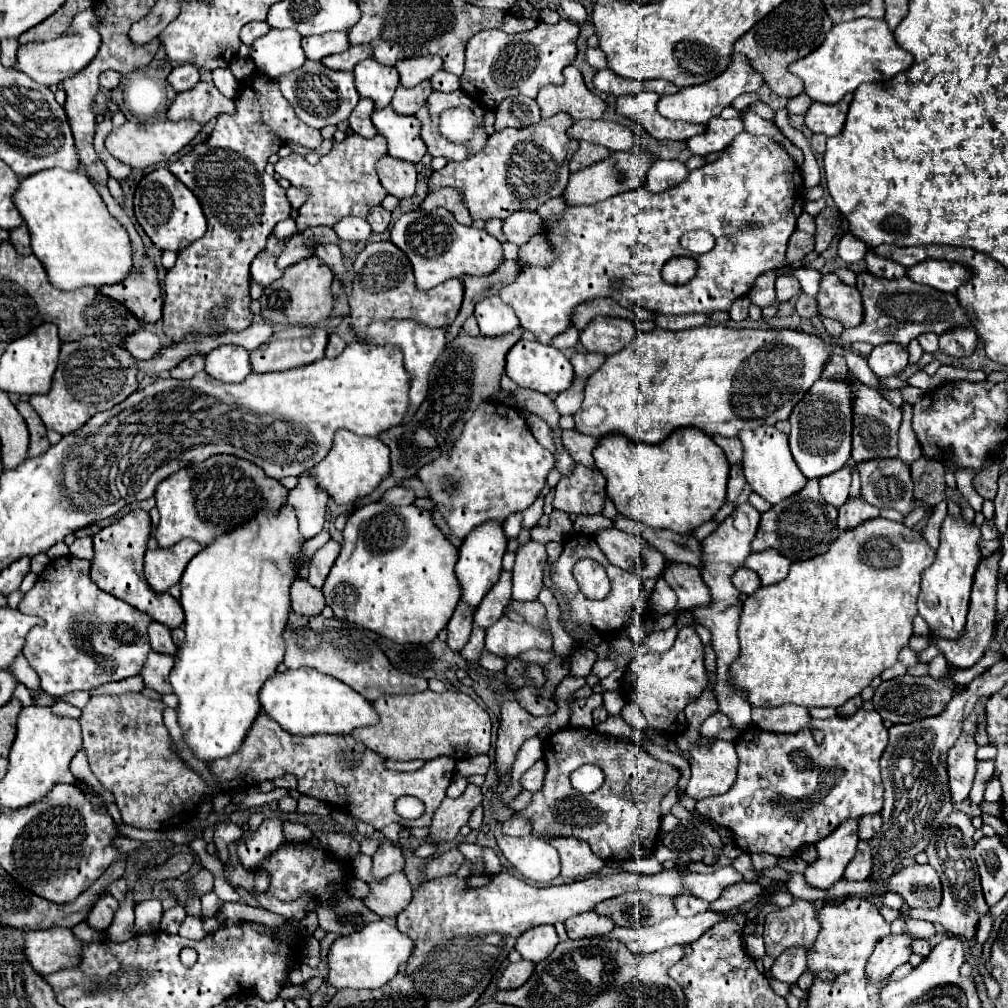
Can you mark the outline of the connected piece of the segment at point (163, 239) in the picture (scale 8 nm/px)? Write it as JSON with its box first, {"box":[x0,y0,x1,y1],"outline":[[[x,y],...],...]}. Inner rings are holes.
{"box":[135,168,207,252],"outline":[[[157,168],[141,178],[135,190],[135,218],[151,238],[151,242],[161,250],[179,252],[191,242],[199,240],[207,230],[207,220],[201,210],[199,200],[193,192],[183,186],[167,168]]]}

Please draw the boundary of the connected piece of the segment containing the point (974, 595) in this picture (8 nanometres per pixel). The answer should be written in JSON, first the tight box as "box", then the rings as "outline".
{"box":[930,554,1001,668],"outline":[[[993,554],[989,558],[983,558],[981,564],[979,564],[979,568],[977,568],[973,590],[971,590],[971,604],[969,604],[967,624],[965,624],[963,636],[959,640],[930,637],[930,645],[934,644],[941,648],[941,653],[945,654],[945,658],[950,663],[951,668],[971,668],[989,650],[989,644],[991,644],[993,632],[995,632],[995,594],[997,594],[997,568],[999,568],[999,560],[1001,560],[1001,556]]]}

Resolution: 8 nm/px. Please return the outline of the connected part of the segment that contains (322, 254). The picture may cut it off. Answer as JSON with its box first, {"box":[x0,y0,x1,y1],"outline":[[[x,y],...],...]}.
{"box":[315,244,345,278],"outline":[[[327,244],[327,246],[315,246],[315,254],[333,270],[333,274],[337,274],[339,278],[343,278],[345,274],[345,266],[341,262],[341,252],[337,244]]]}

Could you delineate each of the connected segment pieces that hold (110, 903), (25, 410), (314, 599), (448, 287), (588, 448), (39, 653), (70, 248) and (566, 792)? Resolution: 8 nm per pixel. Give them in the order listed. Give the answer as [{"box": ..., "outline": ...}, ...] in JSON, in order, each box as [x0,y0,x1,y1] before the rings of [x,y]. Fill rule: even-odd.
[{"box":[87,894,119,932],"outline":[[[103,894],[95,902],[95,906],[93,906],[91,914],[89,914],[89,920],[87,920],[89,926],[99,930],[99,932],[107,930],[107,926],[111,926],[111,922],[113,922],[113,916],[115,916],[117,908],[119,908],[119,902],[111,894]]]},{"box":[17,400,51,458],"outline":[[[21,400],[17,402],[17,410],[21,412],[21,416],[27,422],[27,428],[31,432],[31,444],[29,444],[29,458],[35,458],[43,452],[47,452],[47,448],[51,446],[47,440],[47,428],[43,426],[39,414],[35,414],[35,410],[29,406],[29,402]]]},{"box":[291,580,325,616],"outline":[[[297,580],[291,586],[291,602],[293,602],[293,612],[299,616],[321,614],[325,606],[323,592],[313,588],[307,580]]]},{"box":[349,242,463,338],"outline":[[[373,242],[367,244],[365,250],[357,256],[353,264],[353,282],[349,294],[349,316],[351,328],[355,336],[367,338],[367,326],[375,320],[389,318],[411,318],[423,326],[441,326],[447,328],[455,320],[461,300],[463,300],[463,284],[457,278],[451,278],[437,288],[427,292],[415,288],[415,278],[407,256],[393,242]]]},{"box":[563,430,597,468],"outline":[[[563,430],[563,446],[577,464],[583,464],[587,468],[595,468],[591,452],[597,446],[597,440],[593,436],[585,436],[577,430]]]},{"box":[19,556,151,696],"outline":[[[75,556],[53,560],[19,604],[21,612],[45,620],[43,628],[37,626],[27,634],[23,654],[37,672],[41,688],[53,696],[75,690],[93,690],[107,682],[137,676],[151,652],[147,638],[151,616],[103,592],[91,580],[89,568],[89,560]]]},{"box":[15,168,133,290],"outline":[[[51,168],[21,178],[21,186],[15,192],[15,206],[29,228],[33,254],[43,264],[47,280],[57,290],[121,284],[133,270],[129,234],[109,214],[85,172]]]},{"box":[521,728,681,860],"outline":[[[563,728],[543,740],[547,762],[545,784],[533,794],[529,808],[521,810],[533,824],[533,834],[543,836],[575,836],[585,840],[603,860],[625,860],[651,856],[657,850],[661,810],[659,802],[675,788],[681,772],[667,762],[659,762],[645,752],[643,746],[603,736],[589,728]],[[583,764],[595,764],[605,772],[605,782],[591,794],[577,792],[569,776]]]}]

